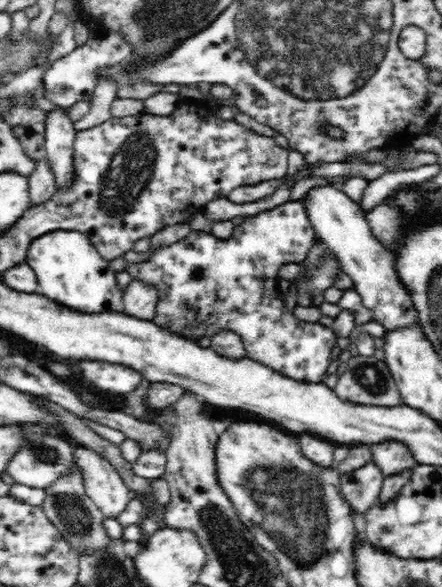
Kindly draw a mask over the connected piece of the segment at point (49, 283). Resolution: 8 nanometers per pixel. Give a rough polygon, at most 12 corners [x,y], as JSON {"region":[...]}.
{"region":[[80,230],[32,239],[36,293],[124,312],[123,288]]}

